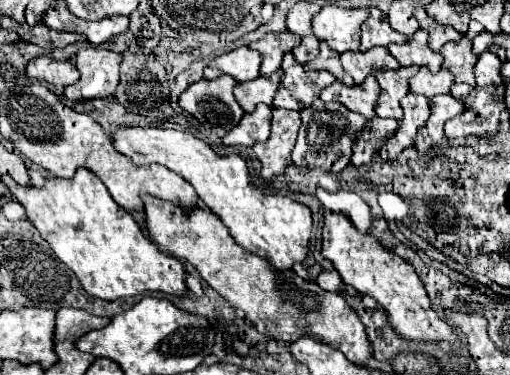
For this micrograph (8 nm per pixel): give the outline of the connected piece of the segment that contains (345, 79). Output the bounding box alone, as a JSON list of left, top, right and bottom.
[303,41,355,85]

